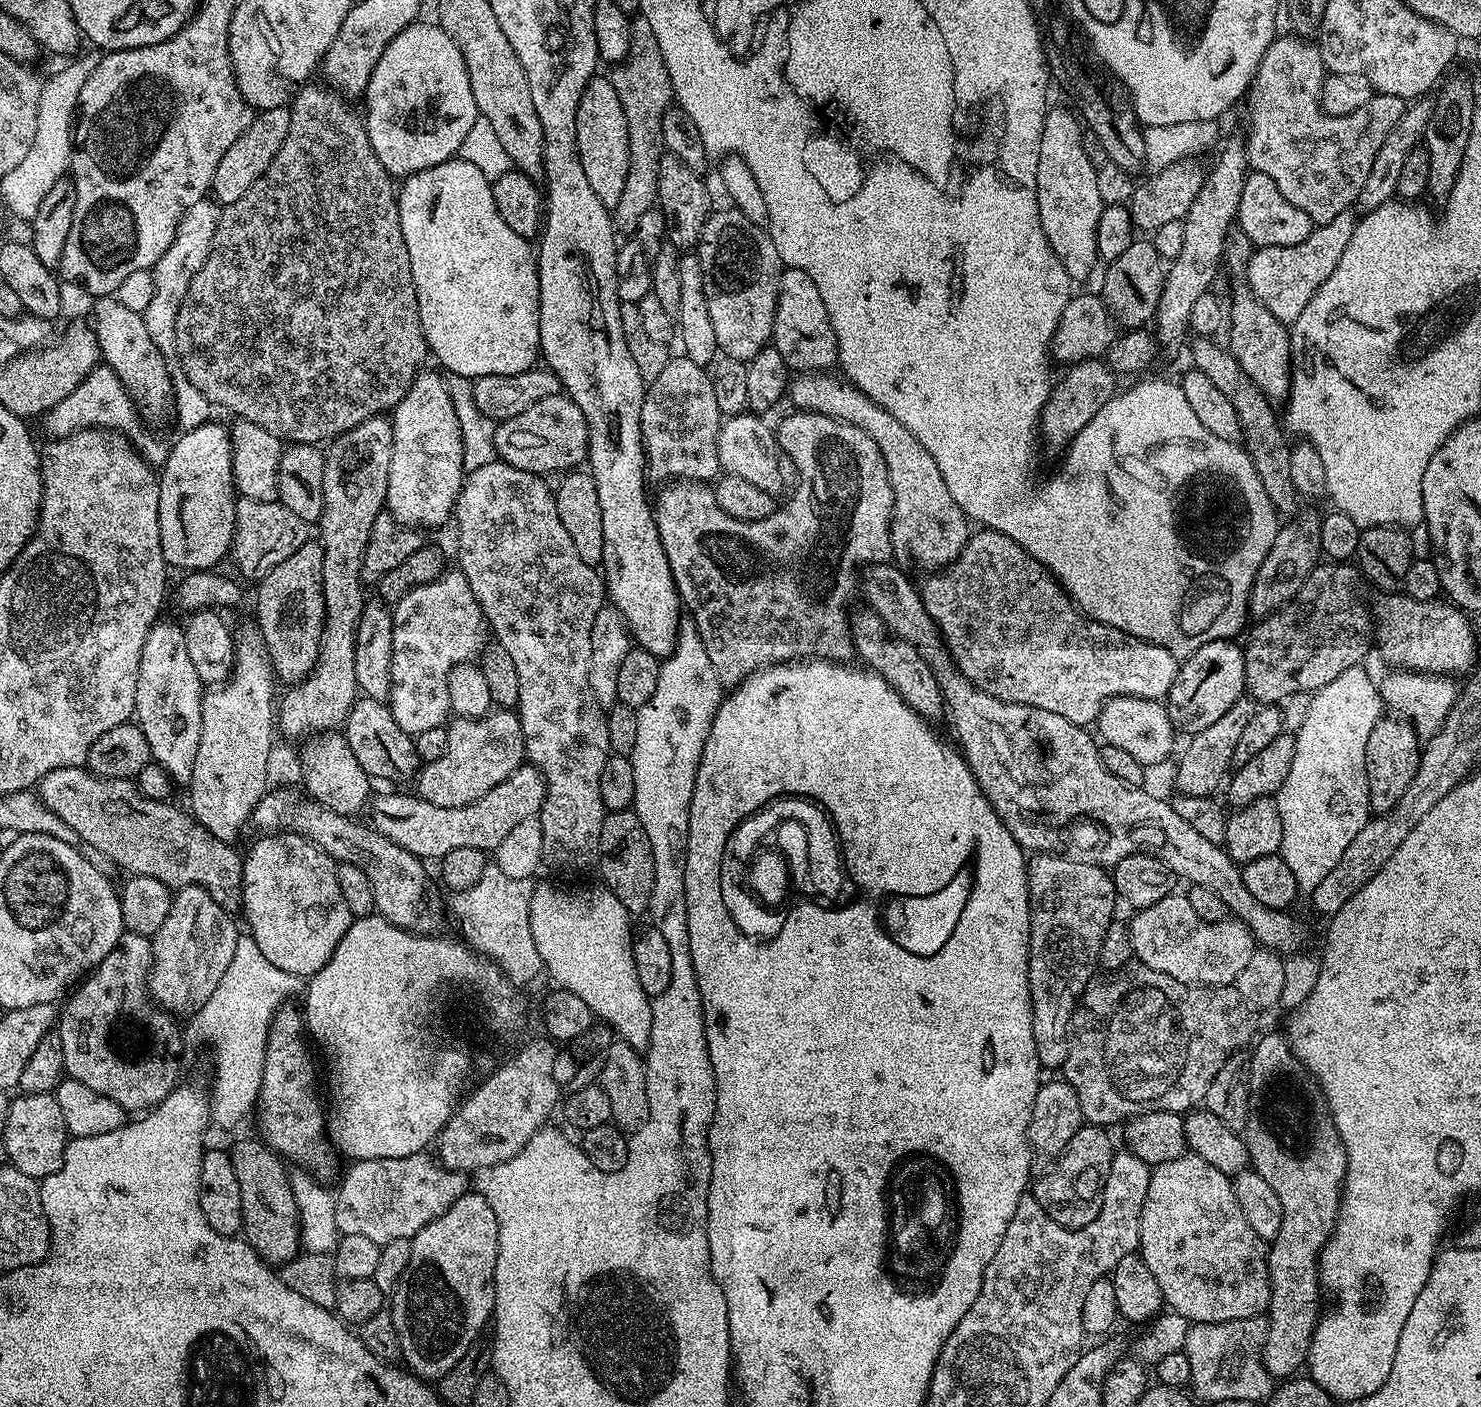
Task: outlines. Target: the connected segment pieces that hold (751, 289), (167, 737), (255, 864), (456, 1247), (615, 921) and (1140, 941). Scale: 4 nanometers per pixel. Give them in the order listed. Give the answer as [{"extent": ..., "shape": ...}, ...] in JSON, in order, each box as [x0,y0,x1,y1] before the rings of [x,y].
[{"extent":[694,206,786,362],"shape":[[[728,206],[725,212],[716,210],[708,217],[707,222],[702,226],[700,243],[696,245],[694,255],[702,262],[702,286],[706,294],[706,306],[710,310],[710,322],[714,322],[714,338],[716,339],[717,349],[725,356],[729,356],[735,360],[749,362],[754,359],[760,350],[770,344],[772,327],[774,326],[774,314],[776,313],[776,303],[778,302],[778,282],[780,281],[780,275],[784,273],[786,267],[778,254],[778,250],[774,246],[771,236],[768,235],[765,229],[754,226],[754,222],[750,222],[750,218],[746,218],[746,214],[742,214],[735,206]]]},{"extent":[134,627,202,782],"shape":[[[153,627],[140,659],[134,716],[151,759],[173,781],[188,782],[192,778],[194,758],[202,738],[202,685],[186,650],[183,627],[160,627]]]},{"extent":[242,831,354,978],"shape":[[[299,831],[283,832],[261,835],[261,840],[249,850],[248,856],[246,852],[243,857],[242,916],[248,919],[248,928],[252,931],[249,932],[250,939],[258,946],[258,950],[262,950],[262,954],[266,954],[270,962],[274,962],[274,966],[278,966],[278,970],[286,970],[301,978],[310,978],[318,970],[322,970],[324,963],[332,957],[328,948],[336,948],[338,942],[342,942],[342,934],[346,934],[354,917],[338,886],[337,861],[321,852],[313,840],[309,840]]]},{"extent":[390,1190,498,1382],"shape":[[[468,1190],[458,1198],[458,1202],[454,1202],[454,1206],[450,1206],[450,1210],[422,1226],[411,1242],[410,1262],[396,1291],[391,1293],[390,1311],[394,1330],[398,1330],[398,1346],[407,1371],[425,1382],[436,1382],[446,1374],[446,1370],[450,1370],[450,1366],[454,1366],[454,1362],[458,1362],[458,1358],[462,1358],[462,1354],[466,1354],[466,1350],[470,1350],[472,1344],[481,1339],[484,1323],[493,1319],[498,1222],[483,1191]]]},{"extent":[529,884,652,1054],"shape":[[[536,884],[532,889],[532,897],[529,902],[529,920],[530,933],[534,938],[534,945],[537,947],[538,954],[541,956],[543,971],[552,975],[559,987],[564,988],[570,994],[578,994],[578,998],[582,998],[582,1002],[586,1002],[586,1006],[590,1006],[593,1017],[597,1021],[605,1020],[610,1027],[616,1031],[615,1035],[633,1048],[635,1052],[641,1054],[647,1053],[648,1043],[650,1042],[650,1018],[652,1017],[652,1000],[646,994],[646,990],[642,990],[642,982],[638,982],[638,970],[634,970],[634,950],[632,949],[632,941],[634,939],[634,924],[631,924],[630,914],[626,910],[626,906],[622,906],[622,902],[618,902],[618,898],[614,898],[614,894],[608,888],[597,886],[597,888],[555,888],[552,884]]]},{"extent":[1128,894,1258,988],"shape":[[[1169,894],[1154,906],[1139,909],[1130,920],[1128,933],[1132,939],[1132,951],[1141,964],[1150,970],[1170,974],[1183,984],[1199,984],[1210,988],[1235,985],[1238,974],[1250,962],[1250,954],[1258,947],[1252,931],[1241,920],[1229,918],[1211,924],[1194,914],[1187,895]]]}]

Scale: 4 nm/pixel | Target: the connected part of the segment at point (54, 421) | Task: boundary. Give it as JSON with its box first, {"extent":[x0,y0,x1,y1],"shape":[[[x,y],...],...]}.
{"extent":[42,366,169,466],"shape":[[[97,366],[88,373],[88,377],[81,382],[58,406],[45,412],[42,417],[44,428],[52,438],[71,436],[73,432],[85,430],[111,430],[130,438],[137,452],[153,466],[162,466],[168,457],[169,445],[163,444],[152,432],[147,432],[140,425],[141,413],[137,409],[135,400],[119,380],[118,374],[107,366]]]}

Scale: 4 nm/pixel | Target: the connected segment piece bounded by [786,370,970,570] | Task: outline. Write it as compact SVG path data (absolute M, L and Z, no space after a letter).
M824 370L793 375L786 393L787 403L792 403L791 407L796 410L821 412L824 416L845 420L874 438L888 467L890 486L896 499L892 503L893 549L897 553L908 551L922 567L932 568L928 570L943 569L959 558L961 550L967 546L970 521L958 502L954 502L950 490L946 490L938 462L930 458L930 450L926 450L926 446L922 446L894 414L874 403L851 379L840 374L828 375L832 374Z

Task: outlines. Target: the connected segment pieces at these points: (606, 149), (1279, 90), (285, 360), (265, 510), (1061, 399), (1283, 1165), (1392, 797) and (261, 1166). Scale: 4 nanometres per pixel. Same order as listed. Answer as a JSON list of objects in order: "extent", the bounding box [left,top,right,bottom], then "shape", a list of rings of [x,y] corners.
[{"extent":[575,76,629,207],"shape":[[[595,76],[588,81],[575,112],[575,140],[578,142],[582,170],[594,194],[603,205],[616,207],[629,173],[629,131],[618,92],[607,77]]]},{"extent":[1246,34,1406,225],"shape":[[[1295,34],[1277,35],[1272,41],[1272,45],[1266,50],[1266,54],[1262,58],[1262,62],[1258,66],[1256,76],[1252,79],[1252,86],[1246,93],[1246,105],[1252,113],[1248,116],[1248,136],[1246,135],[1246,147],[1248,149],[1248,166],[1253,172],[1261,172],[1266,174],[1278,185],[1278,190],[1282,190],[1282,198],[1286,198],[1286,202],[1290,202],[1290,206],[1298,206],[1298,210],[1302,210],[1309,218],[1312,219],[1313,225],[1329,224],[1334,222],[1334,218],[1338,218],[1338,214],[1349,211],[1353,205],[1359,201],[1360,191],[1366,182],[1366,178],[1370,175],[1370,166],[1374,166],[1374,157],[1378,154],[1378,149],[1382,147],[1386,134],[1390,134],[1390,130],[1394,130],[1394,125],[1398,123],[1398,118],[1402,118],[1406,102],[1397,96],[1382,96],[1374,94],[1370,98],[1370,102],[1366,102],[1366,106],[1362,106],[1362,110],[1354,110],[1354,114],[1346,114],[1345,116],[1332,116],[1324,111],[1324,107],[1320,105],[1320,86],[1321,81],[1316,80],[1316,64],[1318,68],[1318,48],[1311,39],[1301,38]]]},{"extent":[176,82,430,443],"shape":[[[316,82],[305,84],[296,93],[290,104],[290,130],[286,134],[286,142],[282,142],[282,150],[274,154],[274,162],[270,162],[262,178],[258,178],[258,182],[254,182],[254,186],[250,186],[250,190],[246,190],[238,202],[227,205],[221,211],[210,254],[202,270],[194,274],[176,319],[179,371],[184,372],[186,378],[190,378],[190,382],[202,390],[202,394],[206,394],[213,407],[222,406],[236,413],[234,415],[237,419],[253,422],[275,437],[291,443],[327,443],[370,417],[393,411],[410,390],[417,372],[421,371],[423,364],[420,363],[430,356],[420,325],[410,254],[406,250],[406,238],[402,238],[398,192],[393,177],[389,176],[382,162],[378,162],[370,146],[368,130],[361,113],[359,116],[352,112],[348,104],[351,103],[339,92],[327,86],[319,88]]]},{"extent":[231,498,310,582],"shape":[[[240,498],[236,501],[236,525],[232,539],[231,559],[236,559],[236,568],[251,582],[258,582],[278,562],[286,562],[298,546],[310,538],[310,526],[294,514],[285,504],[276,500],[258,502],[254,498]]]},{"extent":[1039,359,1118,449],"shape":[[[1103,359],[1083,360],[1071,365],[1067,369],[1064,380],[1057,379],[1052,385],[1052,391],[1048,394],[1048,401],[1044,403],[1044,409],[1040,412],[1039,435],[1052,448],[1067,449],[1072,443],[1072,437],[1078,435],[1082,426],[1086,426],[1110,402],[1118,391],[1117,373],[1108,367]]]},{"extent":[1246,1035,1348,1378],"shape":[[[1261,1035],[1255,1041],[1256,1049],[1251,1049],[1250,1055],[1252,1065],[1250,1066],[1250,1102],[1248,1103],[1248,1126],[1246,1129],[1246,1143],[1248,1145],[1248,1159],[1251,1167],[1258,1173],[1262,1174],[1262,1178],[1266,1178],[1266,1182],[1270,1182],[1270,1186],[1274,1186],[1274,1194],[1278,1194],[1284,1207],[1282,1214],[1282,1230],[1278,1230],[1278,1234],[1270,1241],[1268,1249],[1268,1273],[1270,1274],[1270,1302],[1268,1303],[1268,1334],[1264,1343],[1264,1368],[1274,1378],[1292,1378],[1297,1375],[1296,1372],[1305,1367],[1308,1359],[1308,1351],[1310,1350],[1310,1342],[1312,1335],[1316,1329],[1316,1321],[1322,1315],[1322,1307],[1320,1308],[1320,1296],[1322,1297],[1322,1289],[1320,1286],[1320,1252],[1326,1246],[1326,1242],[1332,1236],[1332,1232],[1336,1229],[1336,1219],[1340,1217],[1340,1196],[1344,1192],[1344,1179],[1346,1178],[1346,1166],[1348,1165],[1348,1155],[1346,1154],[1346,1146],[1342,1142],[1342,1138],[1338,1134],[1338,1130],[1332,1121],[1332,1113],[1328,1111],[1328,1103],[1324,1100],[1324,1092],[1320,1089],[1316,1082],[1316,1077],[1309,1072],[1308,1067],[1304,1065],[1300,1059],[1292,1053],[1292,1045],[1283,1035],[1280,1036],[1264,1036]]]},{"extent":[1366,718,1421,814],"shape":[[[1382,718],[1374,730],[1370,730],[1370,738],[1366,742],[1366,778],[1368,803],[1373,813],[1383,814],[1396,808],[1398,798],[1406,794],[1406,789],[1410,787],[1410,781],[1418,770],[1421,751],[1421,741],[1406,720]]]},{"extent":[230,1140,301,1266],"shape":[[[240,1140],[230,1148],[238,1190],[242,1190],[243,1239],[269,1266],[283,1266],[301,1251],[300,1215],[294,1202],[292,1177],[285,1161],[263,1140]]]}]

